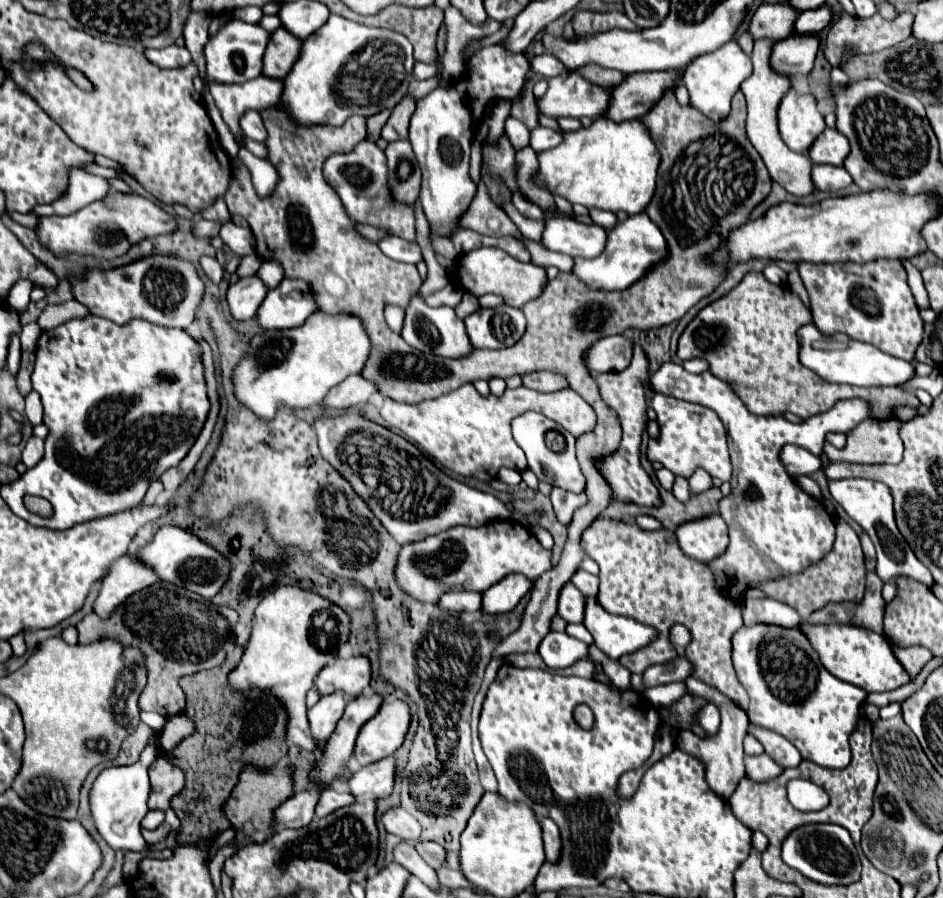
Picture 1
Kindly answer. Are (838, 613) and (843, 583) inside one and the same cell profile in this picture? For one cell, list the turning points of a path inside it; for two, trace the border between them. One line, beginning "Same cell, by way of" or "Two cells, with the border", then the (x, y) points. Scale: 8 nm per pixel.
Two cells, with the border (805, 622), (814, 612), (821, 610), (828, 604), (842, 602), (859, 604), (862, 602), (866, 592), (867, 570), (865, 554), (861, 547), (859, 536)

